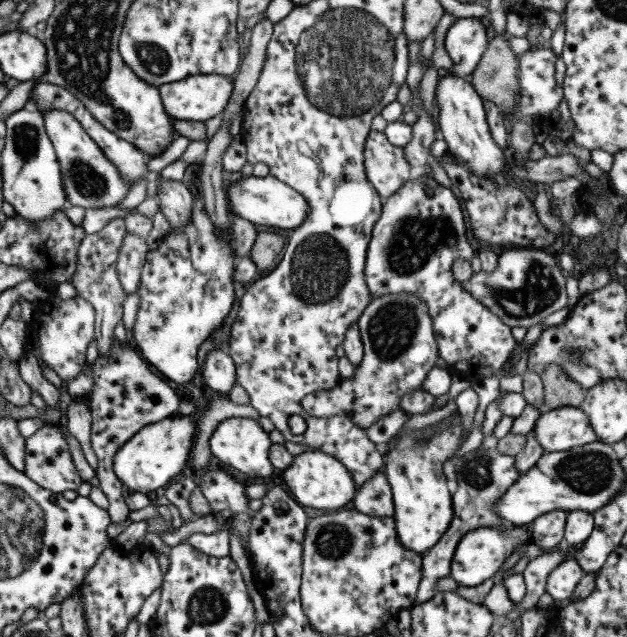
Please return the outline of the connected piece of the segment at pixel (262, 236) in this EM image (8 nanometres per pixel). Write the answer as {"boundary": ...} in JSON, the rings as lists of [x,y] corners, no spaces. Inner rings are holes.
{"boundary":[[[276,230],[257,234],[249,256],[259,271],[267,269],[277,261],[285,240],[285,234]]]}

